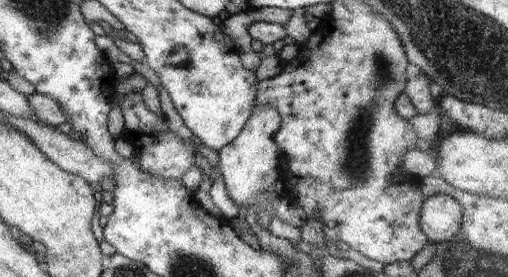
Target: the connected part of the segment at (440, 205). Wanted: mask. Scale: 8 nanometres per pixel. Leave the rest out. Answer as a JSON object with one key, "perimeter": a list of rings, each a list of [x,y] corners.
{"perimeter":[[[434,194],[422,203],[420,227],[430,242],[452,241],[461,232],[462,206],[448,194]]]}

